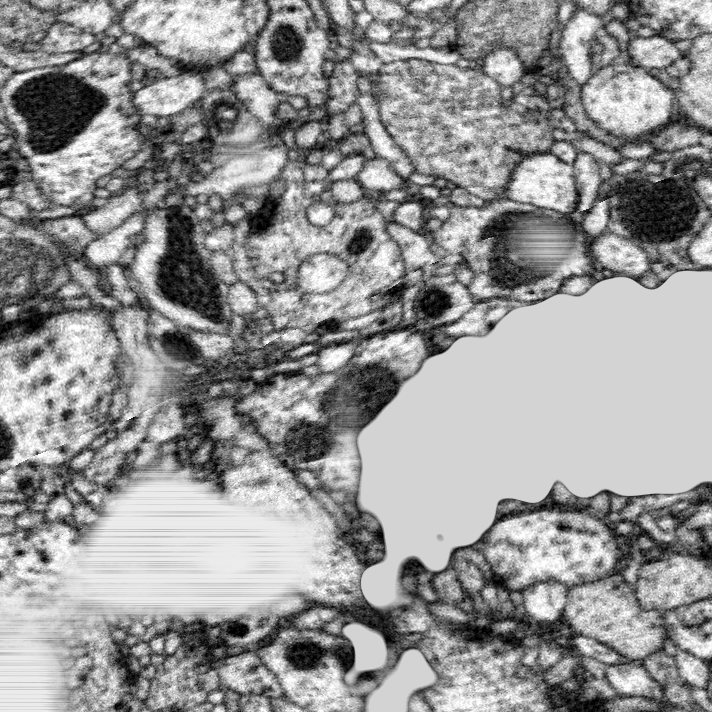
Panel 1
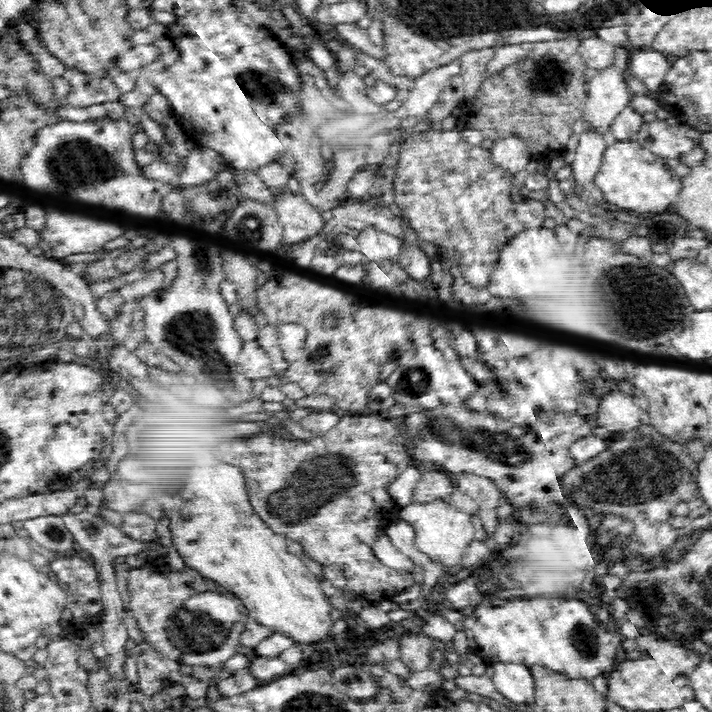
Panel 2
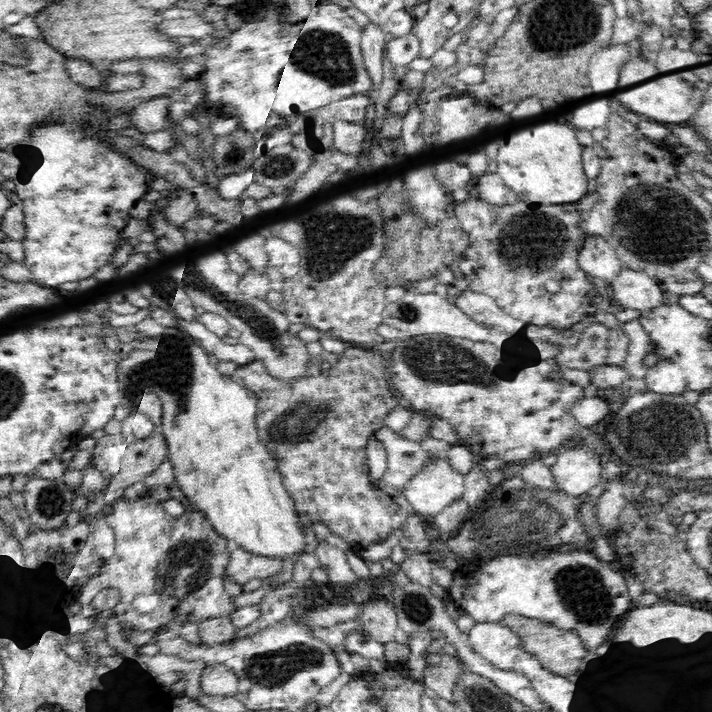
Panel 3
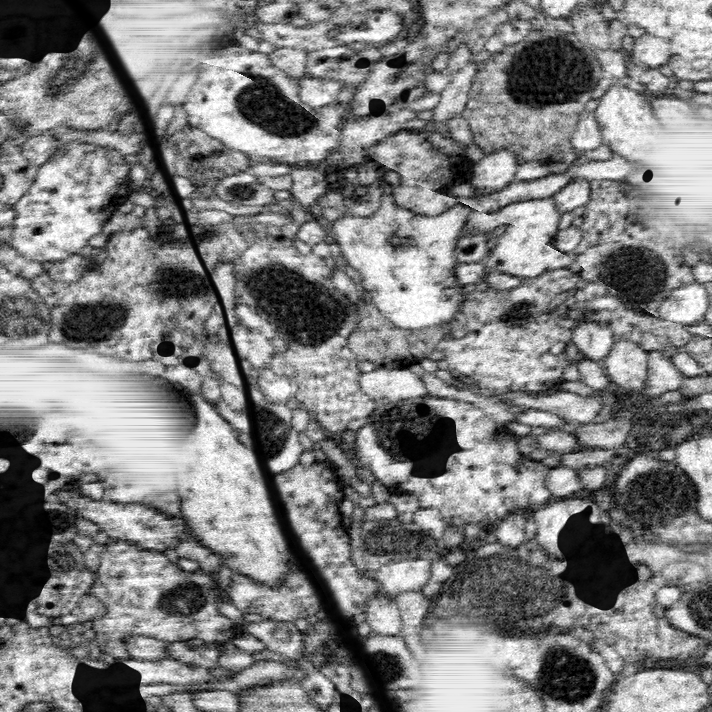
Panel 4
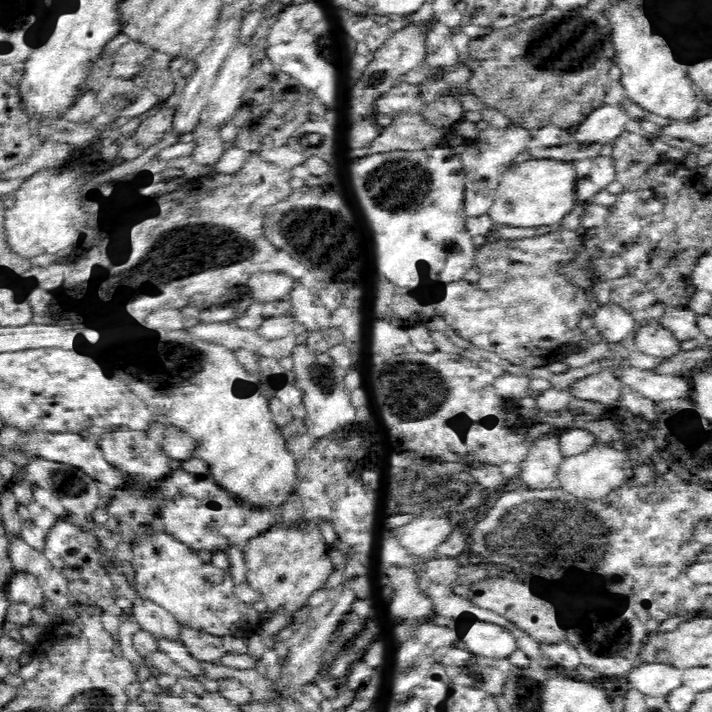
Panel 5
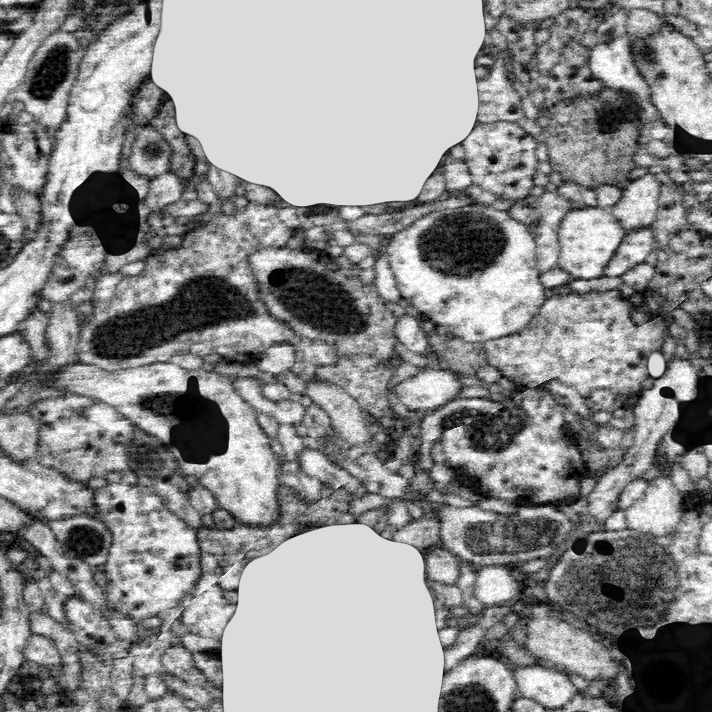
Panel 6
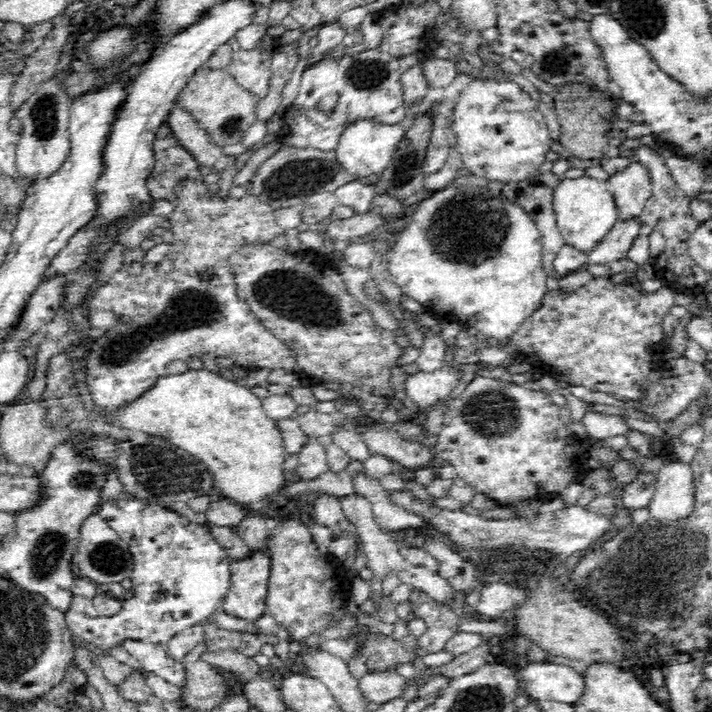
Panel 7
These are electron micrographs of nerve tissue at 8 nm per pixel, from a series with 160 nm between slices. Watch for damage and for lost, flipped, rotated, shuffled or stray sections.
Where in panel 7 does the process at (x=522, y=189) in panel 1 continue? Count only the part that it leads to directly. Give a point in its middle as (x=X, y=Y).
(x=585, y=213)

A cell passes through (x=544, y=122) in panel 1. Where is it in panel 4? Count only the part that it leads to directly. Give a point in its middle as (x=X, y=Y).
(x=407, y=168)

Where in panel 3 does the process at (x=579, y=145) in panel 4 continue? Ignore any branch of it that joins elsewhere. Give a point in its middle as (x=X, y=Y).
(x=604, y=68)

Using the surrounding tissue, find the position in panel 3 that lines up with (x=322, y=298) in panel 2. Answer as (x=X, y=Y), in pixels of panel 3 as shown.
(x=314, y=220)

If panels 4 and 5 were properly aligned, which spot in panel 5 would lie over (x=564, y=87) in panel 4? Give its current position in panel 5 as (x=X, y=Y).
(x=584, y=51)

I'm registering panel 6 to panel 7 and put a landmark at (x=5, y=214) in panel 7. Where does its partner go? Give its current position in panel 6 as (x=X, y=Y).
(x=14, y=204)

